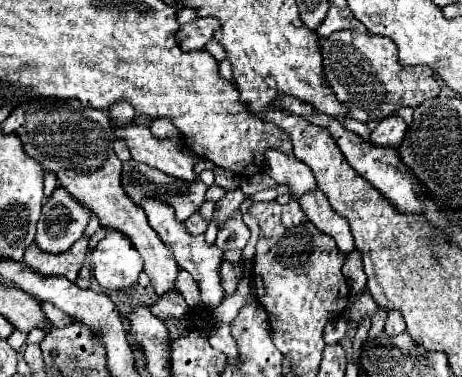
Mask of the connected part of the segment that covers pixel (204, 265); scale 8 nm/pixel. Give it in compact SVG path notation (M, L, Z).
M146 199L146 201L142 201L140 207L144 209L150 227L158 233L158 237L162 239L162 243L164 243L168 249L174 251L178 265L180 265L182 269L186 269L186 271L192 275L192 279L198 283L198 287L200 287L200 297L202 297L206 309L208 309L208 311L214 311L214 309L222 303L222 299L224 299L224 289L222 289L222 285L220 285L220 263L222 263L224 251L218 249L216 245L206 243L206 237L204 237L204 235L190 235L190 233L186 231L184 223L180 223L180 221L174 217L174 207L172 207L172 205L166 205L166 203L158 201L158 199Z

